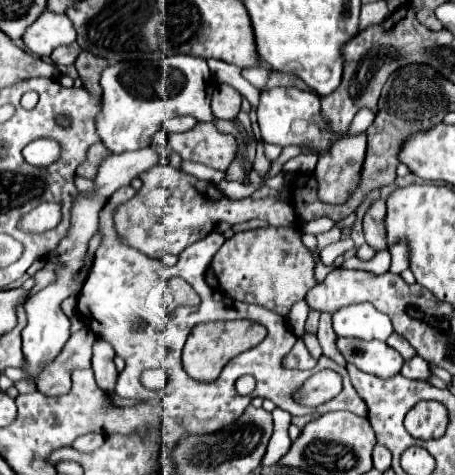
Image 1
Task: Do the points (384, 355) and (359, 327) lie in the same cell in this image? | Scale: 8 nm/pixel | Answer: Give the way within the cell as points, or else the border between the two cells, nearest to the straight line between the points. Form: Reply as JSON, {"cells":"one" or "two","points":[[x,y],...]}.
{"cells":"two","points":[[338,337],[352,337],[367,341],[386,341]]}

